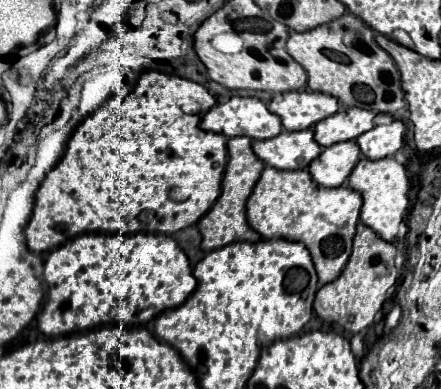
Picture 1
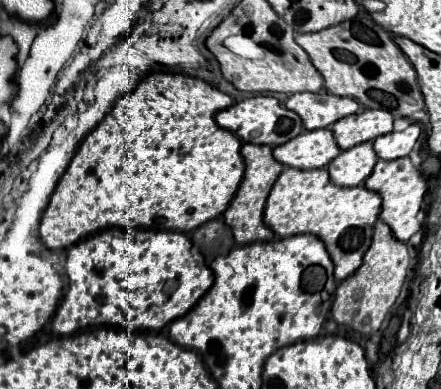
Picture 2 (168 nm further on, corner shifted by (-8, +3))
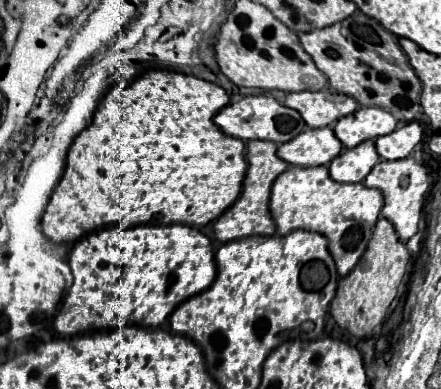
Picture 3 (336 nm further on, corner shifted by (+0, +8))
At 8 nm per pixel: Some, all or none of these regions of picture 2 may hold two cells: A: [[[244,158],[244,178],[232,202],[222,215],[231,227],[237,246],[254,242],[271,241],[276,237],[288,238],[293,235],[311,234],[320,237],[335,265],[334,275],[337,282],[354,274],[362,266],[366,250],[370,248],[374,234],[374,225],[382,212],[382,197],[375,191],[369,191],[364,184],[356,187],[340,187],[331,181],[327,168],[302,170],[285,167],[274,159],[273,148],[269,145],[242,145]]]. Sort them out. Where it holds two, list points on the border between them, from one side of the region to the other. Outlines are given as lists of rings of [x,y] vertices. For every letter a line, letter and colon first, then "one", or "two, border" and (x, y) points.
A: two, border (285, 167), (273, 182), (264, 205), (263, 221), (276, 236)

